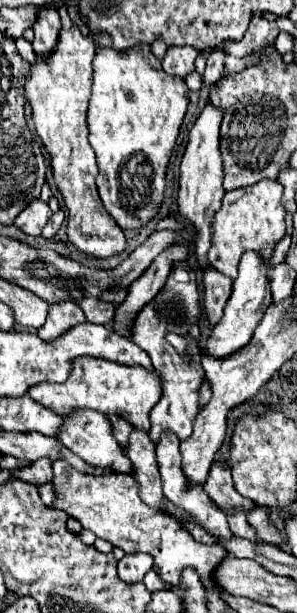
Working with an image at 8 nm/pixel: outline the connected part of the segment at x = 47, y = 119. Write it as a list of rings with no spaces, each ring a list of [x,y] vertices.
[[[78,26],[60,30],[60,42],[48,60],[36,60],[26,82],[26,98],[34,110],[36,132],[52,156],[52,170],[58,190],[68,206],[66,234],[70,242],[96,258],[112,258],[126,250],[126,236],[122,228],[104,210],[94,178],[98,174],[94,150],[88,142],[86,110],[92,88],[92,60],[96,46],[90,36],[84,36]]]

